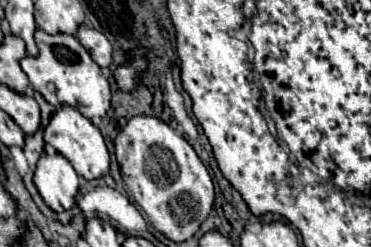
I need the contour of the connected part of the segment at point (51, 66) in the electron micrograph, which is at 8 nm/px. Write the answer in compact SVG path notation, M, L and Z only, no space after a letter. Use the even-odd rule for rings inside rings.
M37 28L35 32L35 42L39 54L21 58L21 68L27 74L33 90L41 92L53 106L69 104L87 118L105 116L111 100L109 82L103 70L93 62L89 52L81 46L81 42L71 34L45 34L45 30L41 28Z

